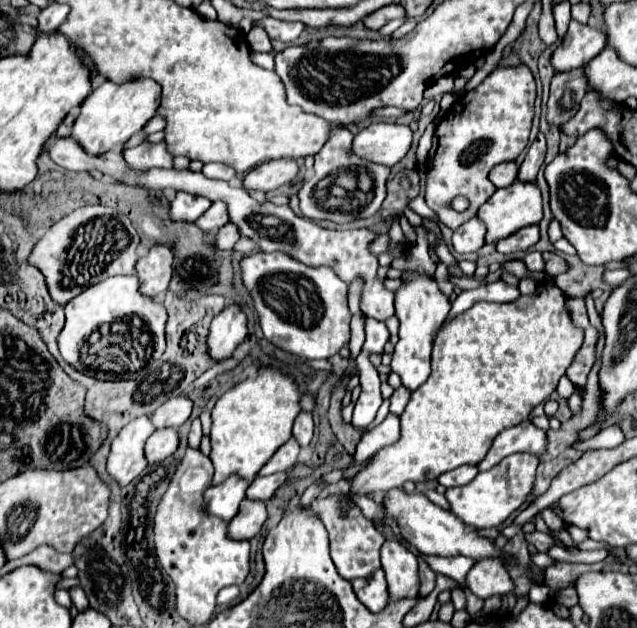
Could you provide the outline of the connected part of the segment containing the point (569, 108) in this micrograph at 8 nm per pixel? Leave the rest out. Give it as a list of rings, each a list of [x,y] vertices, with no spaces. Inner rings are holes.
[[[572,69],[568,73],[554,75],[550,83],[550,97],[546,111],[548,125],[562,127],[566,121],[570,121],[570,117],[576,115],[586,91],[588,83],[584,77],[584,69]]]

